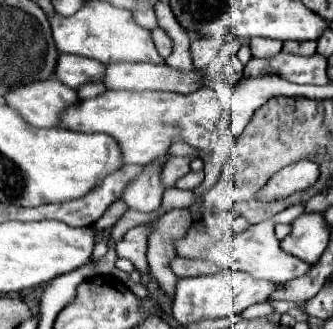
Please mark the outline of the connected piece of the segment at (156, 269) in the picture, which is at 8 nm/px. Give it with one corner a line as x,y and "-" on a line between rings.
172,209
160,217
156,217
156,221
146,223
152,231
148,235
148,265
152,275
158,279
158,283
162,285
162,289
166,291
166,295
172,299
174,295
174,281
178,279
168,263
170,257
176,255
172,241
182,237
182,233
186,233
186,229
192,225
192,217
188,209

